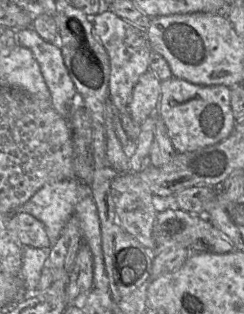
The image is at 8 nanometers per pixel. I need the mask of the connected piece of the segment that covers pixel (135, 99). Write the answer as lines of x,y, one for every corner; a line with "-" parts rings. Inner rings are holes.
150,70
142,74
133,88
128,104
132,119
138,124
158,113
161,80

